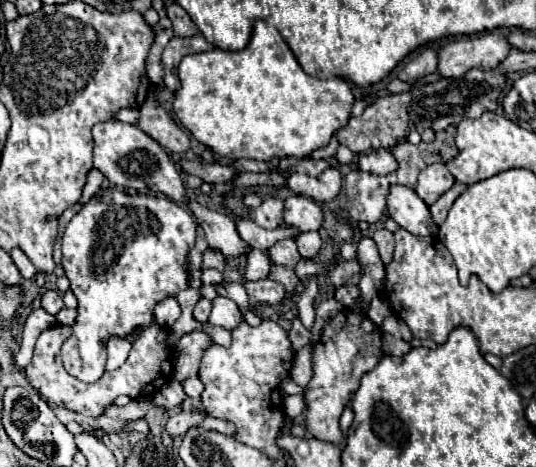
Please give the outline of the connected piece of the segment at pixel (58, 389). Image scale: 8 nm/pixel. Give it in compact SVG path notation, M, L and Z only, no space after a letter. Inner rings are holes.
M153 323L145 329L139 331L137 339L133 341L133 349L127 357L127 361L115 369L115 371L105 371L105 375L91 385L85 385L81 381L77 381L75 377L71 377L69 373L65 373L65 369L59 365L59 349L65 343L65 339L69 337L71 327L67 325L53 325L49 329L45 329L37 343L35 343L35 351L33 351L33 359L31 363L23 369L27 383L43 397L53 401L55 405L63 405L71 411L77 411L81 415L89 415L89 417L99 417L119 395L129 395L131 399L137 397L149 397L155 391L155 381L161 377L169 377L173 371L171 365L171 351L167 351L165 347L165 339L167 339L167 331Z

